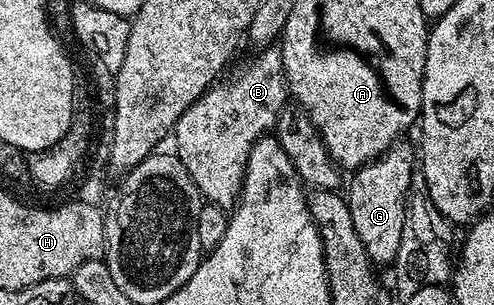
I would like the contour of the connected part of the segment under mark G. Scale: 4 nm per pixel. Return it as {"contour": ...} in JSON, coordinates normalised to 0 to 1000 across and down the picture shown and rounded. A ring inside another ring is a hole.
{"contour":[[[808,462],[787,482],[767,521],[757,521],[739,548],[723,551],[715,564],[717,590],[709,600],[709,630],[698,630],[700,669],[713,698],[713,738],[721,738],[721,764],[745,830],[749,859],[759,869],[796,866],[804,843],[810,770],[816,761],[822,639],[842,564],[840,538],[830,538],[836,521],[840,531],[840,485],[836,495],[822,462]]]}

